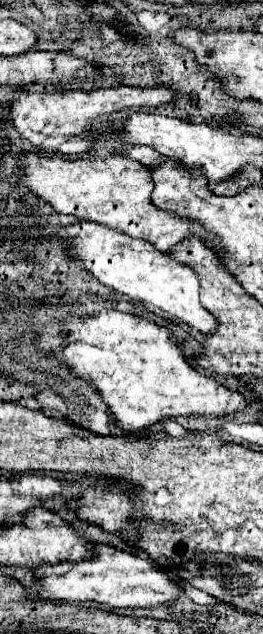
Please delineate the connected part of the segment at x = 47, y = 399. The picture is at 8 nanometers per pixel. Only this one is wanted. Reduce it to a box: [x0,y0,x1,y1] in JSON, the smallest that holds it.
[37,390,69,418]

